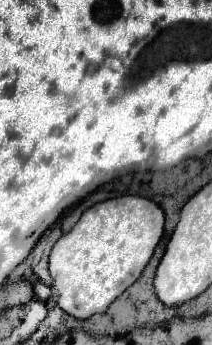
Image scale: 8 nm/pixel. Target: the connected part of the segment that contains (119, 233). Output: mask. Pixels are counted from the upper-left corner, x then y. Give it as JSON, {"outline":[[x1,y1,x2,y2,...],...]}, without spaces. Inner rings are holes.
{"outline":[[120,196,86,210,76,226,54,244,50,254,50,276,58,292,58,306,80,320,106,312,140,278,162,234,162,208,142,196]]}

